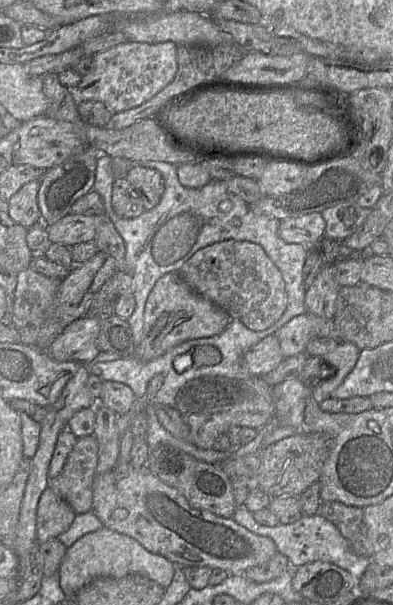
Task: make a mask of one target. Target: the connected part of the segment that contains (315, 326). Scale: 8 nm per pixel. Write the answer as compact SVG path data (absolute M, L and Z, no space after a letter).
M306 313L294 317L274 335L276 335L280 342L280 347L284 357L289 358L292 356L296 356L300 353L306 352L307 344L313 338L335 338L335 323L334 320L327 320Z

